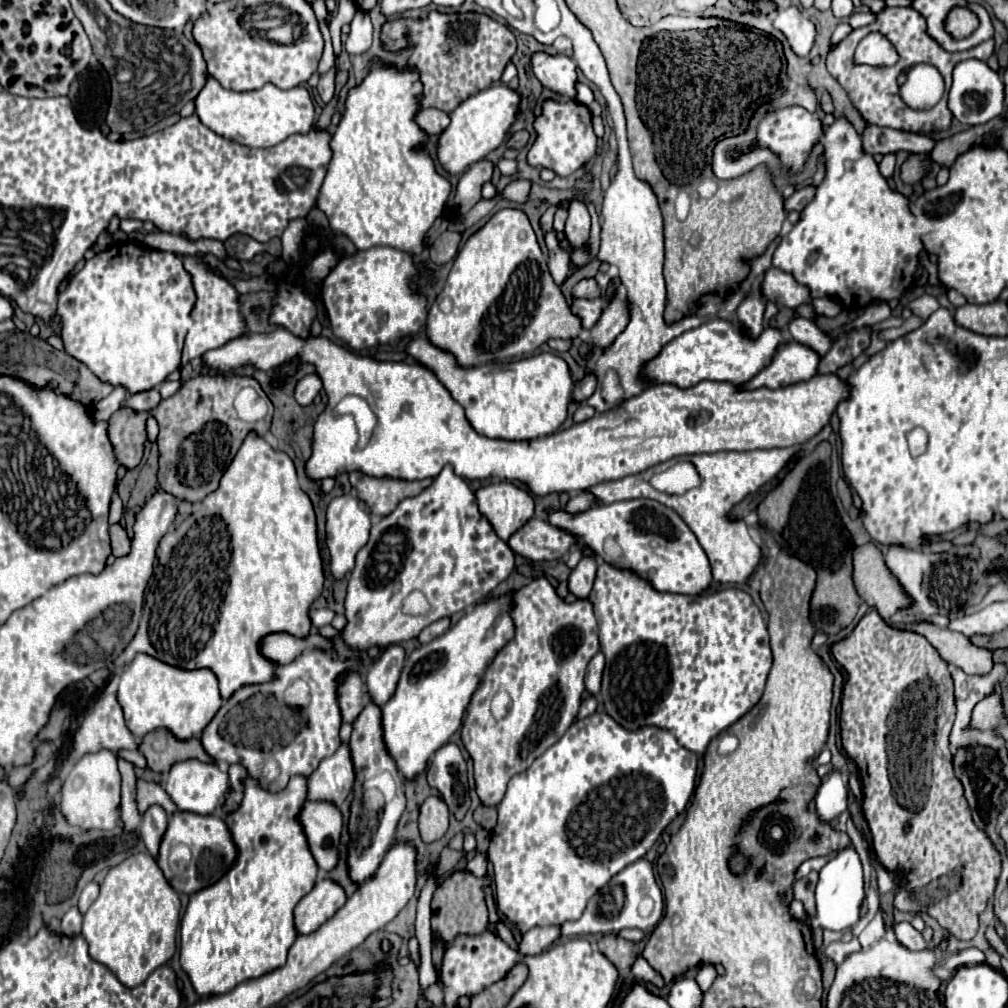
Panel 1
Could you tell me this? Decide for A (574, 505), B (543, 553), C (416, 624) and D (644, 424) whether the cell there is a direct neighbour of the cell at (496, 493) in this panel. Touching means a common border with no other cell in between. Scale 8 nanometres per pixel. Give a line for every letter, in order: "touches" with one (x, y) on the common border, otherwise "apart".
A: apart
B: touches (519, 528)
C: touches (487, 520)
D: touches (501, 479)

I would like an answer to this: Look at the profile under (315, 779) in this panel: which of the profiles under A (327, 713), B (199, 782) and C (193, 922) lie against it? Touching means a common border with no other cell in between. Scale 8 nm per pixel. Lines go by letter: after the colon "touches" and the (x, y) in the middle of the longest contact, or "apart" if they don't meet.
A: touches (324, 759)
B: apart
C: touches (307, 788)

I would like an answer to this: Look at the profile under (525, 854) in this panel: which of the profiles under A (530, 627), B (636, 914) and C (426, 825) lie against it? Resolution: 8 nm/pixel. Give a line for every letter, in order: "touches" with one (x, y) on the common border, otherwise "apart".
A: touches (533, 761)
B: touches (599, 889)
C: apart

